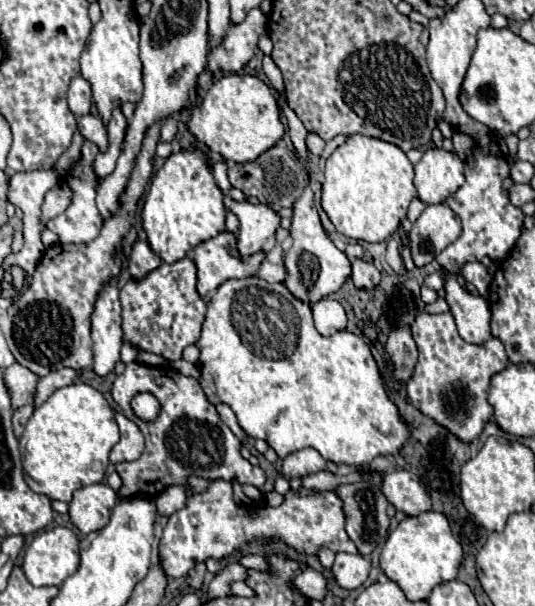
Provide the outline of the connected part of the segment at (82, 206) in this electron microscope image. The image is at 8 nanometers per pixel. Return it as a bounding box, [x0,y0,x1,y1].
[48,142,102,244]

